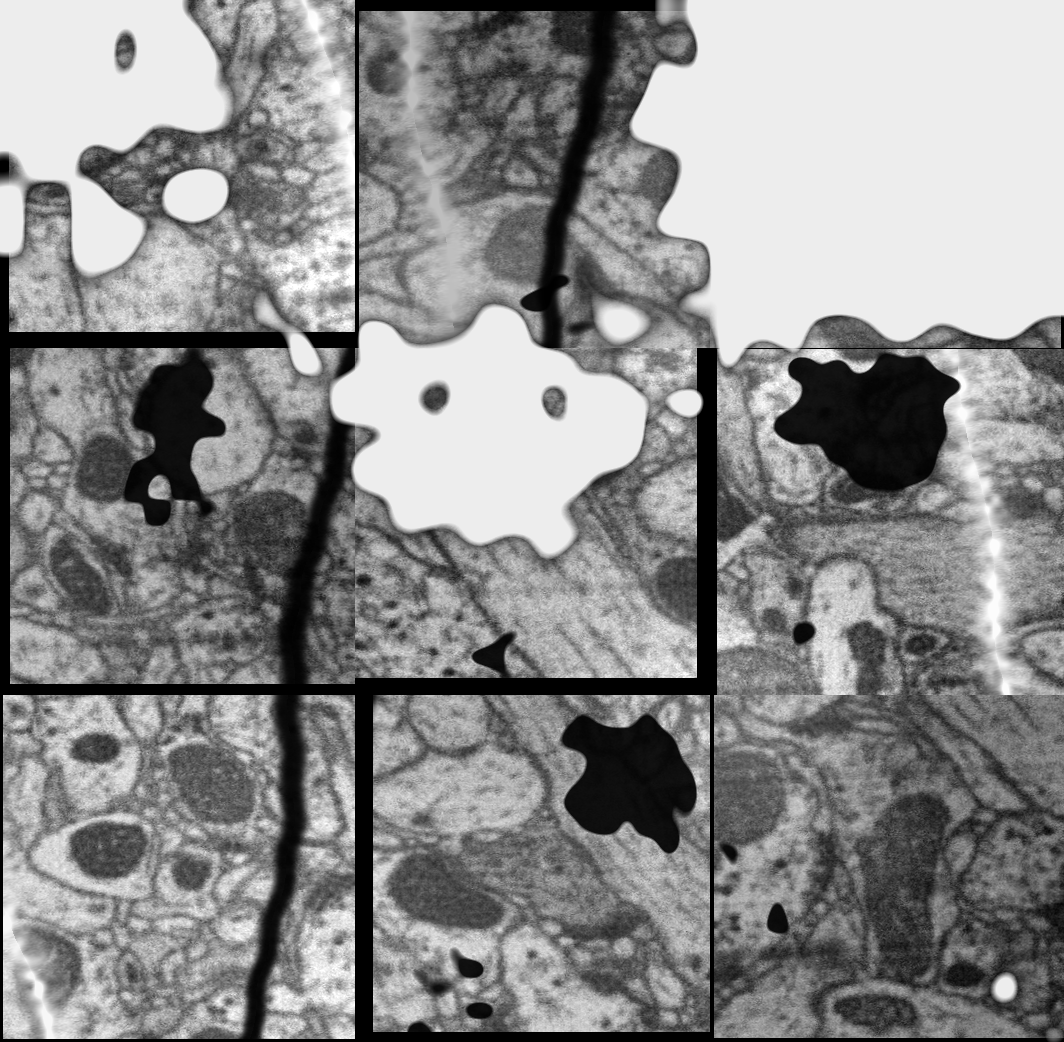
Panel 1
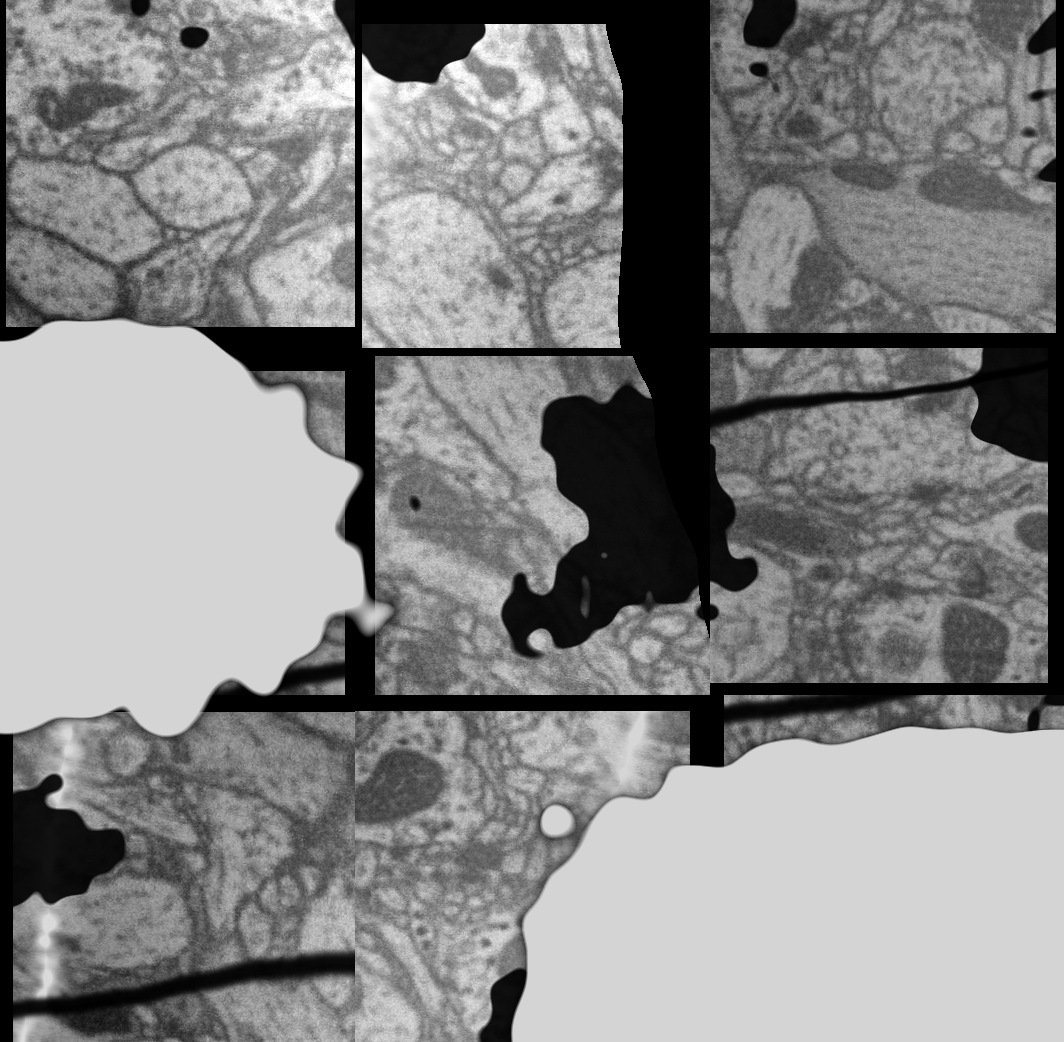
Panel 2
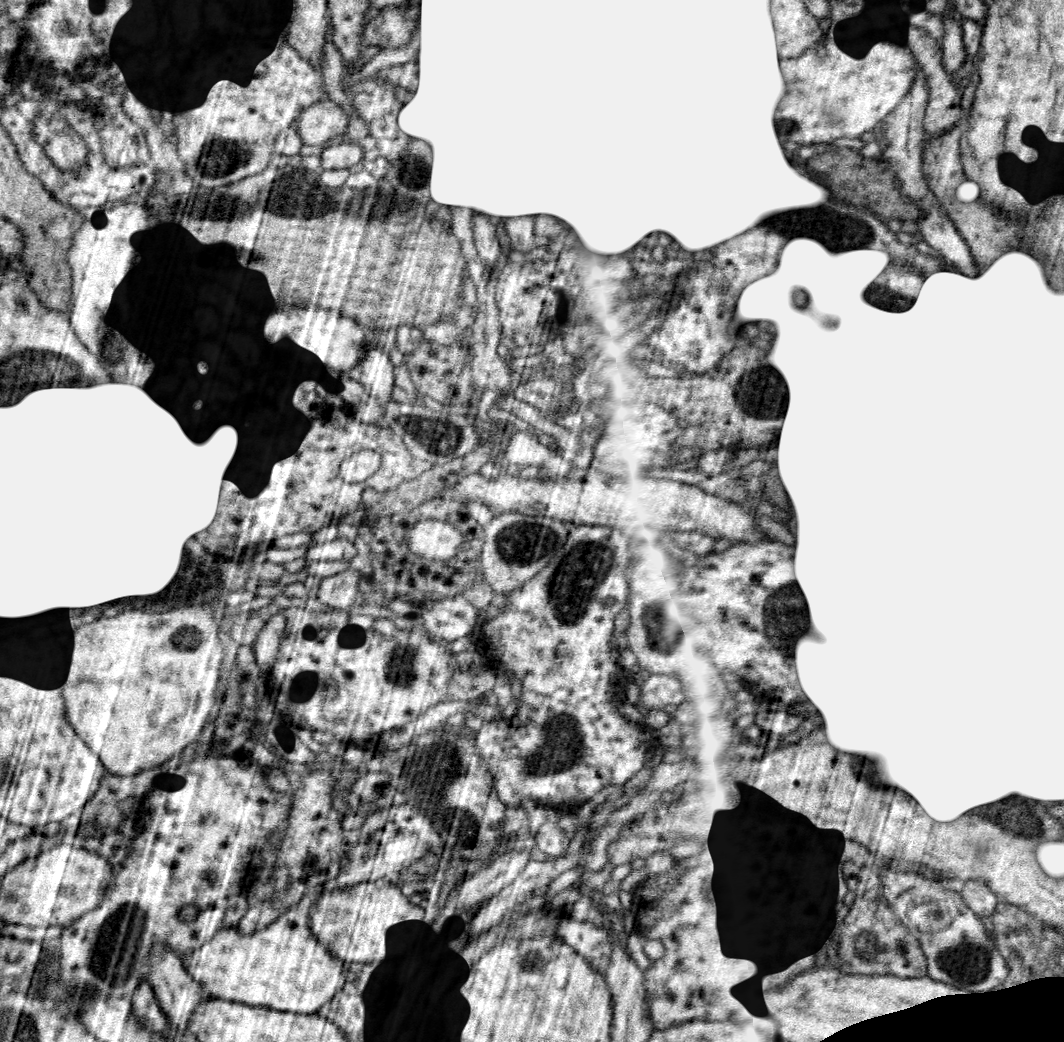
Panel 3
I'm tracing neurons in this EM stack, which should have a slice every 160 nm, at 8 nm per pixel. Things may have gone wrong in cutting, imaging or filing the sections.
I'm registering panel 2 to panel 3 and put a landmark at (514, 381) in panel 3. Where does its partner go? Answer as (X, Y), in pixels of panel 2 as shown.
(818, 726)

